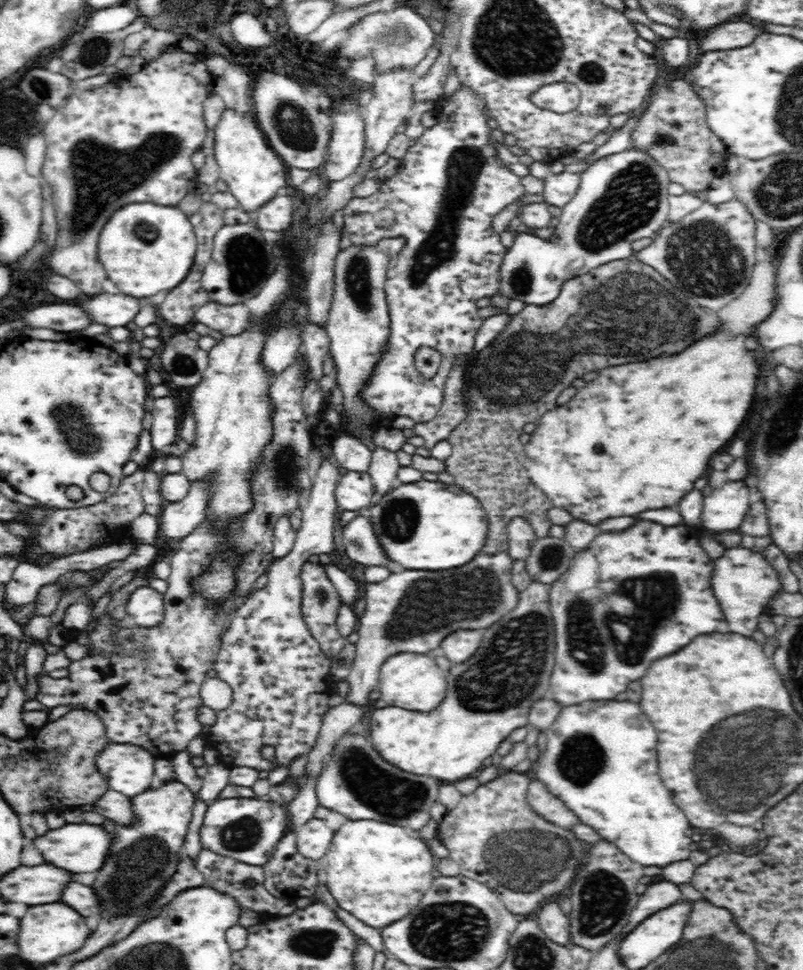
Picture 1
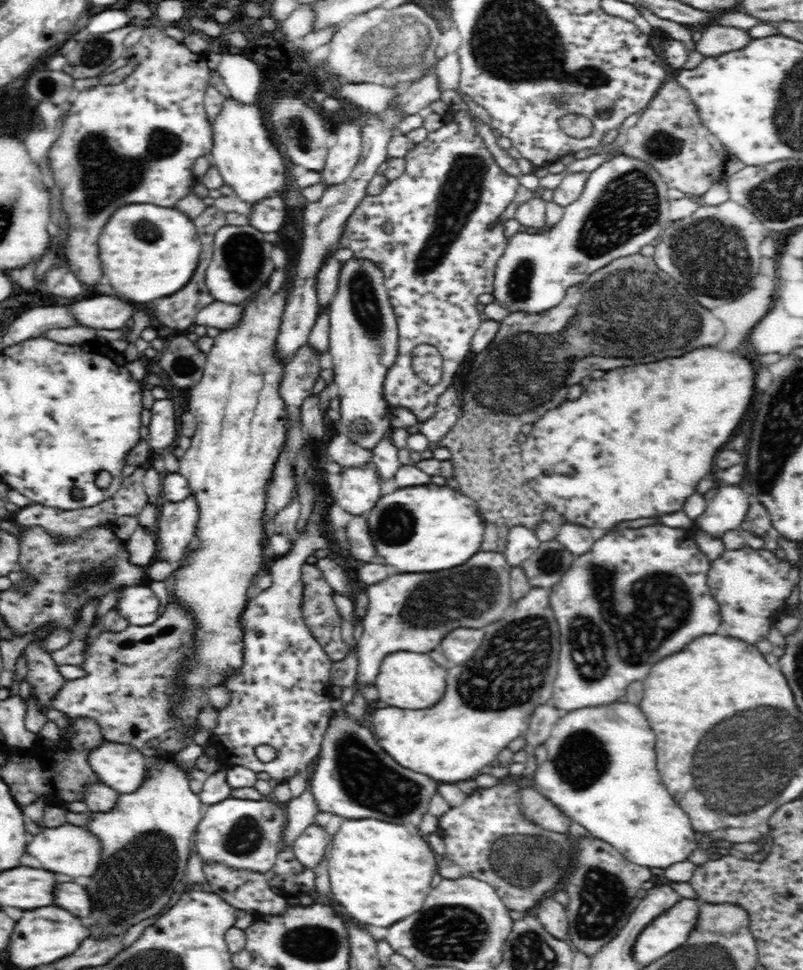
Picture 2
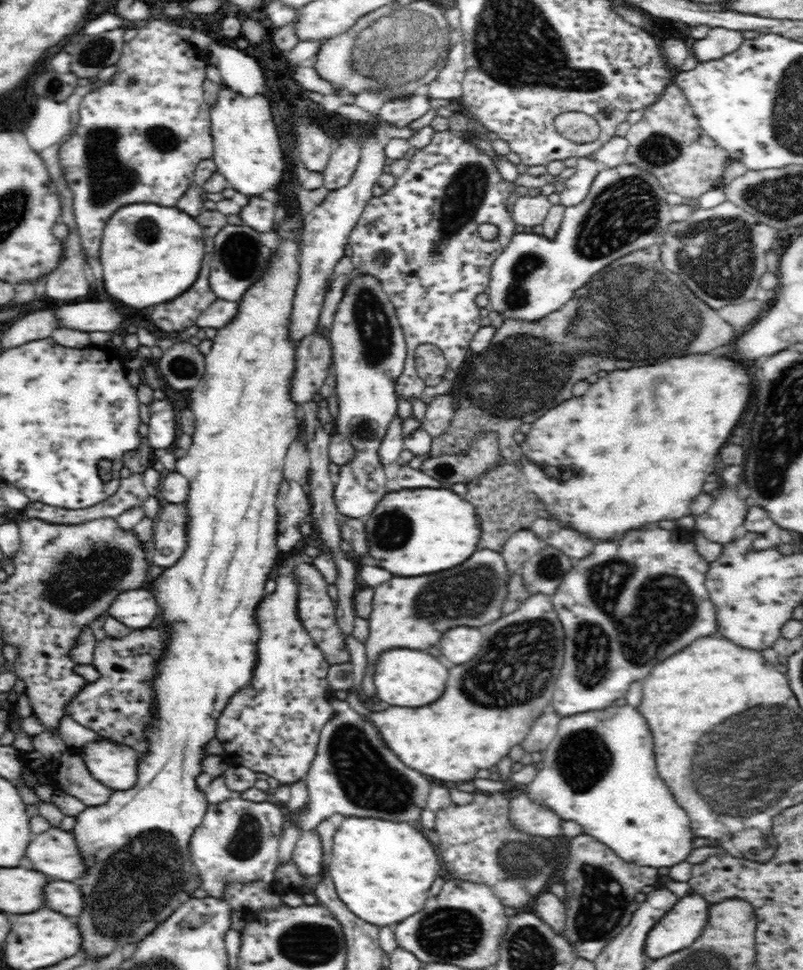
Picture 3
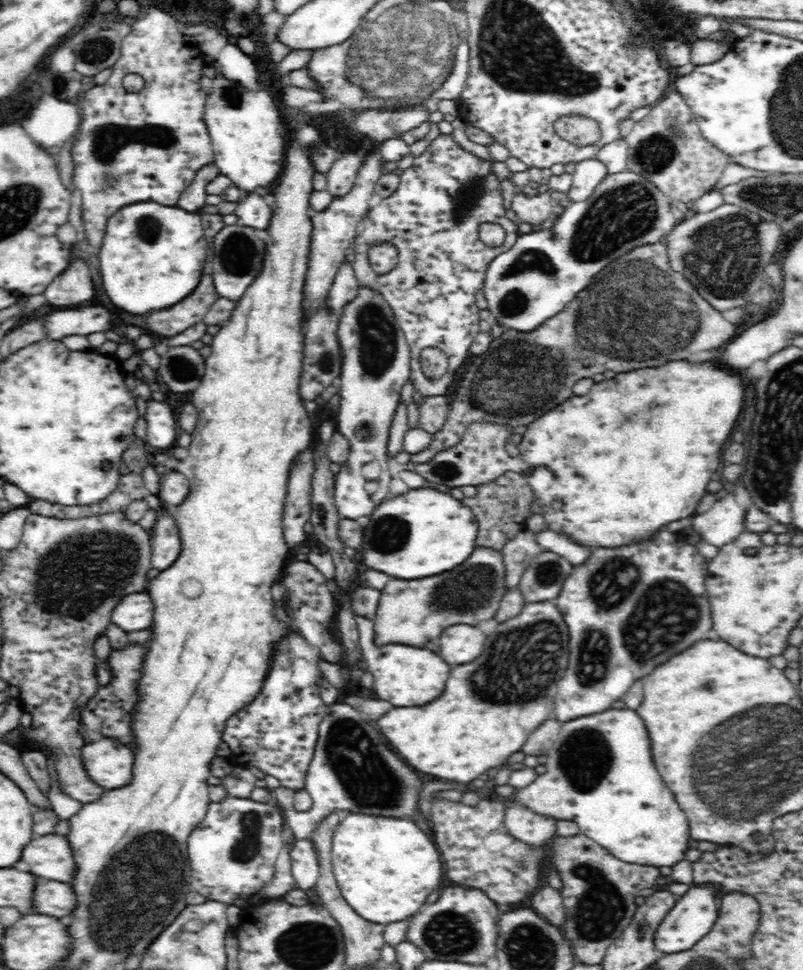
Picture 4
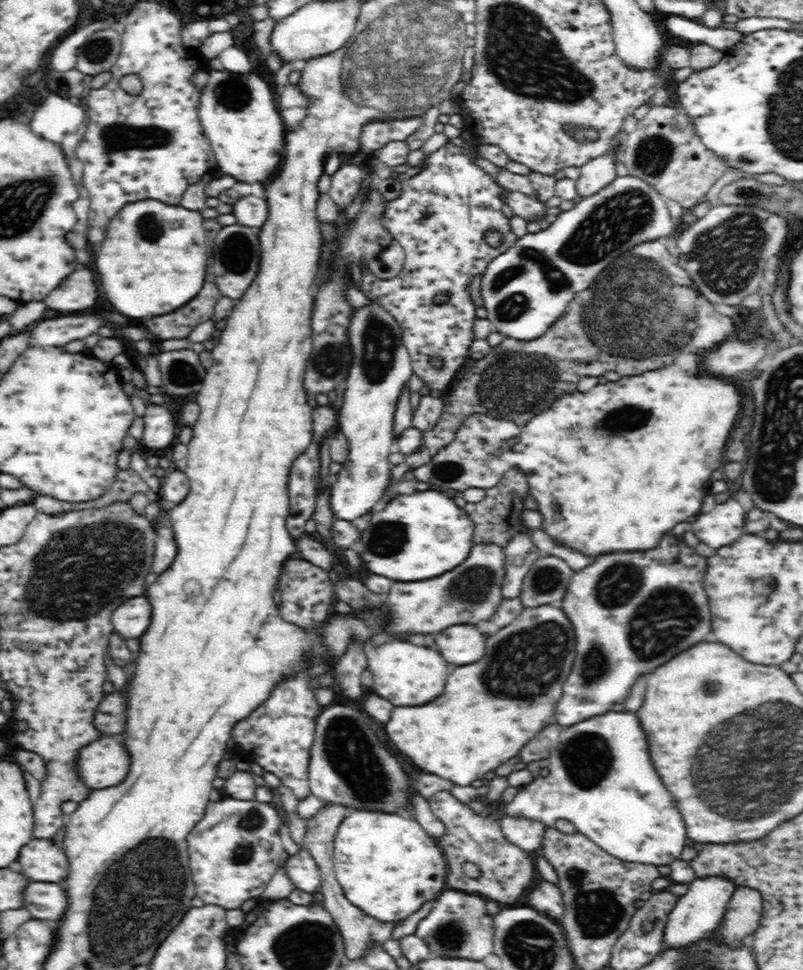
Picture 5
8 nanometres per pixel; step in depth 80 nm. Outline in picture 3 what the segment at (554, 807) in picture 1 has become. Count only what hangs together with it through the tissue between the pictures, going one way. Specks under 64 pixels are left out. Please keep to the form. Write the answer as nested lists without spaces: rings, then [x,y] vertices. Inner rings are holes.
[[[522,791],[515,793],[515,797],[511,801],[510,820],[515,830],[522,831],[526,837],[546,838],[561,836],[562,821],[551,808],[540,806],[538,803],[530,802],[530,796]]]

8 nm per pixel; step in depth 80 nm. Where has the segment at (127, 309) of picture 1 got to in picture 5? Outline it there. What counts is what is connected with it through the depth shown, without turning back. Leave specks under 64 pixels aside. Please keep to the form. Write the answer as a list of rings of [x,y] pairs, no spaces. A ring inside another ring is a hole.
[[[100,314],[82,316],[60,316],[41,320],[31,332],[32,346],[64,346],[72,340],[96,334],[100,326],[105,326]]]

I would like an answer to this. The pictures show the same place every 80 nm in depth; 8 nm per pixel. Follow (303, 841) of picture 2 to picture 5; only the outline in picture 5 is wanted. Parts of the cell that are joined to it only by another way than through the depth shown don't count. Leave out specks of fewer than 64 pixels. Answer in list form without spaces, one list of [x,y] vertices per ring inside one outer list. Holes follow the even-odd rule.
[[[302,843],[299,850],[287,859],[286,871],[296,888],[308,893],[319,890],[321,876],[318,866]]]

